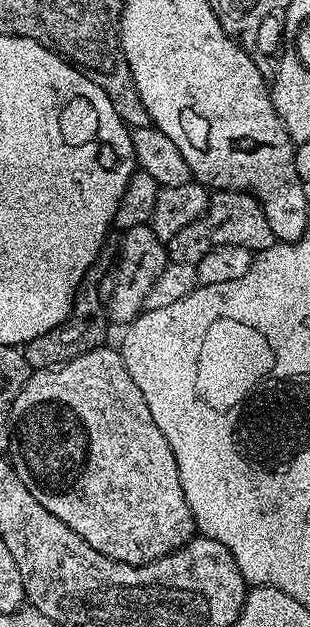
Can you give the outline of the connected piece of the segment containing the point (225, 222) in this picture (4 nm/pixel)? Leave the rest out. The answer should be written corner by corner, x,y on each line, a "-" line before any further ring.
217,190
209,197
207,210
191,226
183,226
175,238
167,241
169,259
174,264
196,265
212,248
224,244
241,244
250,252
266,252
275,243
271,230
271,222
267,222
267,214
261,203
248,192

